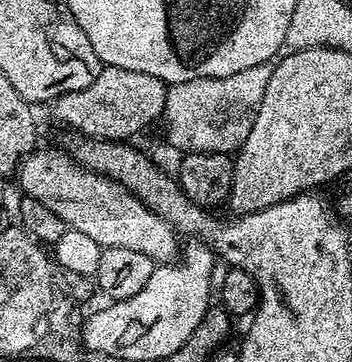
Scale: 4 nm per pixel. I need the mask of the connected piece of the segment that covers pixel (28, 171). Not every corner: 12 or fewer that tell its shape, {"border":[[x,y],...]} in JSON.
{"border":[[43,148],[16,180],[69,229],[157,264],[175,230],[120,182]]}

